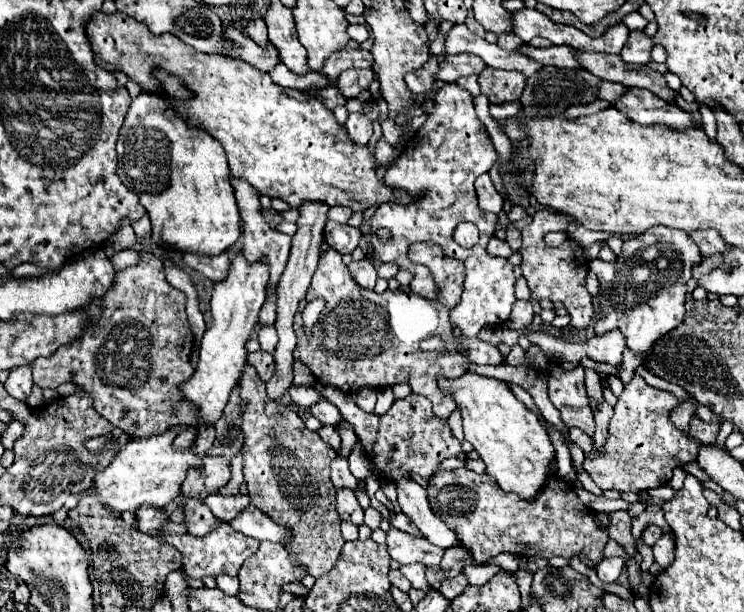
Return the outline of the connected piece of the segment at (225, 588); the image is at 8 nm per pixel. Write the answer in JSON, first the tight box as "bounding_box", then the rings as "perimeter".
{"bounding_box":[216,574,238,596],"perimeter":[[[226,574],[216,576],[216,586],[228,596],[236,596],[238,594],[238,578],[236,576],[226,576]]]}

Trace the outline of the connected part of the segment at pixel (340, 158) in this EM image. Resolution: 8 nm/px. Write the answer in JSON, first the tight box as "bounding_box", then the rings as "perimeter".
{"bounding_box":[88,12,410,212],"perimeter":[[[98,12],[88,22],[88,38],[92,44],[94,60],[108,72],[122,70],[128,78],[136,80],[142,90],[156,92],[160,88],[158,80],[152,76],[152,70],[164,68],[166,72],[178,76],[192,92],[194,98],[188,102],[178,102],[174,108],[184,120],[192,126],[198,126],[206,132],[210,132],[224,148],[230,164],[230,172],[236,178],[248,180],[260,194],[270,198],[280,198],[288,202],[290,206],[300,206],[304,202],[322,202],[328,206],[346,206],[352,212],[364,212],[368,208],[374,208],[382,202],[398,200],[404,204],[410,204],[410,196],[402,192],[400,188],[390,188],[376,176],[376,170],[380,168],[374,154],[366,146],[358,146],[350,140],[344,126],[340,126],[332,114],[320,100],[314,96],[310,98],[302,90],[294,88],[282,88],[272,82],[272,78],[250,64],[242,60],[232,60],[226,56],[214,56],[204,54],[182,40],[178,40],[174,34],[152,34],[142,22],[136,22],[134,18],[116,12],[112,16]]]}

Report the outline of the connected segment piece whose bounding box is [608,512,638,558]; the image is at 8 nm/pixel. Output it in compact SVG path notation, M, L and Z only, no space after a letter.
M612 512L612 524L608 528L608 536L614 538L630 558L634 558L634 554L638 552L636 540L632 536L632 524L630 524L630 516L626 512Z

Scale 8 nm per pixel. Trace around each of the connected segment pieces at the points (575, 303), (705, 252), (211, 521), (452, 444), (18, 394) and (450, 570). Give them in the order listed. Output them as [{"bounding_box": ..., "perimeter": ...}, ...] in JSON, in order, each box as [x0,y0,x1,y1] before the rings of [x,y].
[{"bounding_box":[522,210,594,330],"perimeter":[[[538,210],[534,220],[522,230],[522,276],[528,280],[530,292],[534,300],[550,300],[562,302],[570,314],[570,328],[584,330],[594,318],[594,302],[590,292],[586,290],[586,274],[588,274],[588,258],[584,248],[580,248],[574,240],[566,240],[562,246],[546,246],[544,236],[548,232],[568,232],[568,224],[576,222],[574,216],[564,216],[550,210]]]},{"bounding_box":[690,230,728,256],"perimeter":[[[696,230],[690,234],[696,244],[700,244],[702,256],[714,256],[714,254],[722,254],[728,244],[722,240],[722,236],[716,230]]]},{"bounding_box":[184,500,220,536],"perimeter":[[[190,500],[184,506],[184,512],[186,512],[184,524],[188,526],[188,532],[194,536],[206,536],[220,524],[220,520],[216,520],[216,516],[210,512],[210,508],[206,508],[202,500]]]},{"bounding_box":[366,394,464,482],"perimeter":[[[410,394],[402,400],[396,400],[392,408],[380,416],[374,450],[366,454],[366,458],[374,464],[374,472],[378,472],[376,478],[380,482],[396,482],[400,478],[412,478],[412,474],[430,478],[442,460],[464,458],[464,452],[460,442],[452,436],[448,424],[434,416],[430,400]]]},{"bounding_box":[4,366,34,400],"perimeter":[[[22,366],[22,368],[10,370],[10,376],[4,382],[4,388],[16,400],[26,400],[30,396],[32,384],[34,382],[32,382],[32,370],[30,370],[30,366]]]},{"bounding_box":[442,546,468,580],"perimeter":[[[462,546],[458,548],[450,548],[444,552],[444,558],[442,558],[442,570],[444,570],[444,576],[450,580],[454,576],[458,576],[462,572],[462,564],[466,564],[468,560],[468,554],[462,550]]]}]

